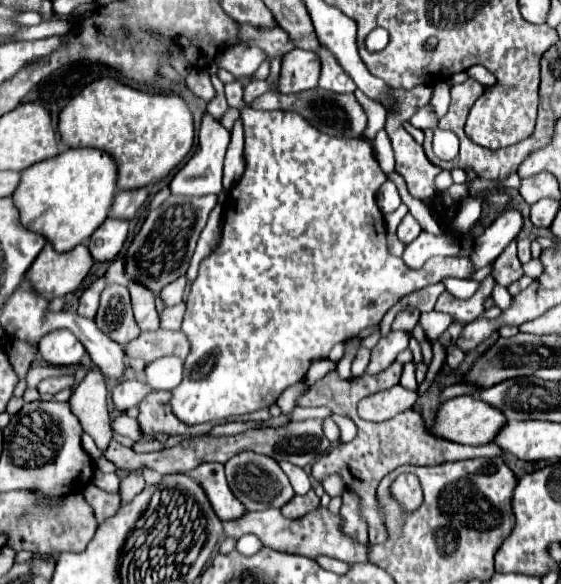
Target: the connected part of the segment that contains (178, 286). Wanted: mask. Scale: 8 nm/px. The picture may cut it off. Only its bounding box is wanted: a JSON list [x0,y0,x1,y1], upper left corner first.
[159,276,187,306]

